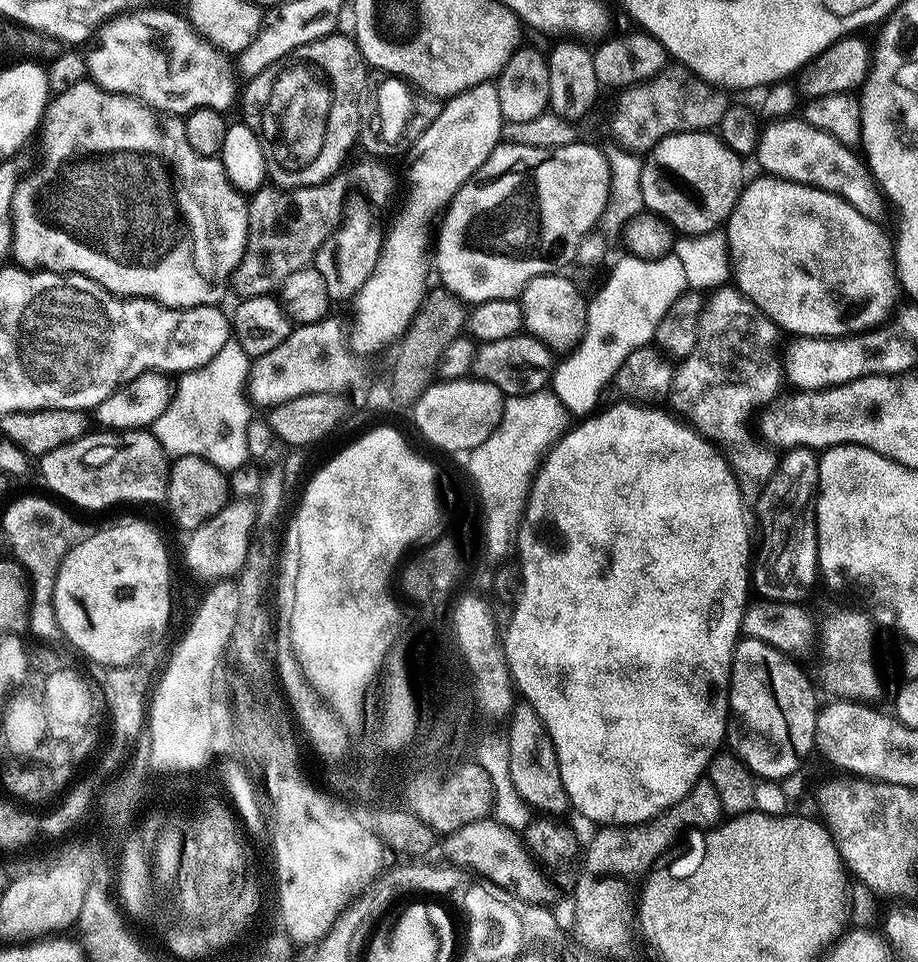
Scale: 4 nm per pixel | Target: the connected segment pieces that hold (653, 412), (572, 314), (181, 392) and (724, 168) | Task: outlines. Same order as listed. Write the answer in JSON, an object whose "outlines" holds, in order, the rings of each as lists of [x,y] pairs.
{"outlines":[[[[619,402],[612,404],[608,409],[597,411],[587,418],[581,419],[577,426],[569,427],[564,436],[544,457],[543,464],[532,484],[531,492],[528,495],[528,504],[525,506],[524,518],[520,524],[517,534],[515,551],[520,554],[519,569],[522,577],[520,585],[520,595],[515,601],[516,609],[512,612],[512,617],[508,620],[508,629],[502,632],[502,647],[504,649],[504,659],[508,662],[511,683],[514,688],[521,692],[523,699],[531,704],[532,709],[542,718],[550,738],[554,742],[554,750],[558,754],[558,766],[562,774],[562,786],[566,786],[569,805],[573,809],[577,808],[588,820],[593,820],[596,826],[619,826],[621,824],[641,824],[647,820],[652,820],[658,814],[662,814],[670,806],[674,806],[702,779],[708,771],[708,763],[721,751],[720,743],[724,740],[724,735],[728,732],[728,720],[730,721],[730,705],[728,702],[728,683],[732,681],[732,659],[734,650],[742,636],[742,618],[744,610],[750,603],[750,557],[754,552],[754,540],[748,537],[748,520],[744,517],[746,505],[740,487],[736,482],[728,466],[723,452],[715,444],[705,440],[692,426],[683,419],[677,418],[671,411],[659,412],[659,407],[645,406],[639,402]]],[[[549,274],[547,276],[539,276],[526,285],[523,292],[520,293],[518,299],[520,309],[524,315],[524,328],[527,335],[537,336],[544,345],[551,348],[553,353],[567,354],[580,343],[586,330],[586,318],[588,317],[588,300],[586,296],[580,293],[580,288],[572,280],[560,276],[564,274]]],[[[235,338],[228,339],[226,346],[222,346],[222,350],[214,354],[210,362],[192,372],[183,373],[175,381],[170,406],[166,406],[166,410],[162,410],[162,418],[158,418],[150,426],[151,432],[169,457],[206,458],[229,474],[249,463],[246,430],[249,422],[254,419],[254,412],[251,412],[253,409],[246,395],[248,373],[232,369],[236,364],[232,356],[244,356],[242,346],[238,346]]],[[[715,131],[676,132],[662,138],[643,157],[644,208],[662,217],[677,233],[692,236],[719,229],[738,202],[746,183],[745,161],[721,142]]]]}

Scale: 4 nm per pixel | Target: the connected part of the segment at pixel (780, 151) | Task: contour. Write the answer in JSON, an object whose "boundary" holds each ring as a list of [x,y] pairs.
{"boundary":[[[803,118],[771,121],[760,133],[759,156],[760,164],[764,167],[761,169],[767,175],[821,188],[850,202],[858,214],[866,214],[866,218],[877,222],[883,221],[886,197],[872,177],[867,163],[853,149],[838,142],[838,138],[810,126]]]}

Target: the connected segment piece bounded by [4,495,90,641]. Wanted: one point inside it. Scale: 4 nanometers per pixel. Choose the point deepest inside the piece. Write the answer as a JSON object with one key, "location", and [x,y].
{"location":[40,532]}

